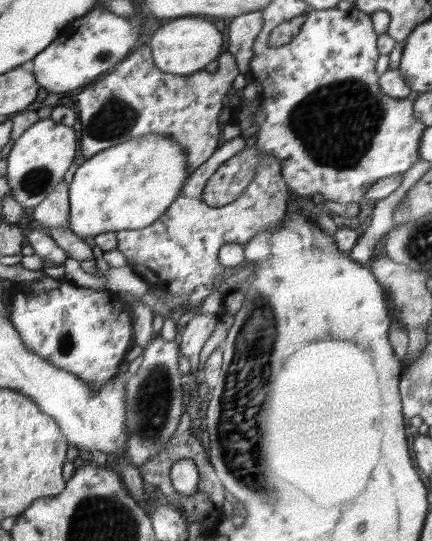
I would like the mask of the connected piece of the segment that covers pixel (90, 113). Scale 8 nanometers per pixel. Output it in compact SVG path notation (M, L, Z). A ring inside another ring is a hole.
M143 45L128 54L120 63L117 63L109 72L94 83L87 85L86 89L78 94L77 123L82 129L81 146L85 158L96 156L98 151L121 144L130 138L145 136L146 134L162 134L173 137L187 153L187 169L190 174L200 167L218 149L220 141L220 123L218 115L222 111L222 101L226 91L230 89L234 77L240 71L236 67L236 58L227 51L219 57L219 67L216 73L201 70L188 76L164 73L158 69L153 60L150 45Z

